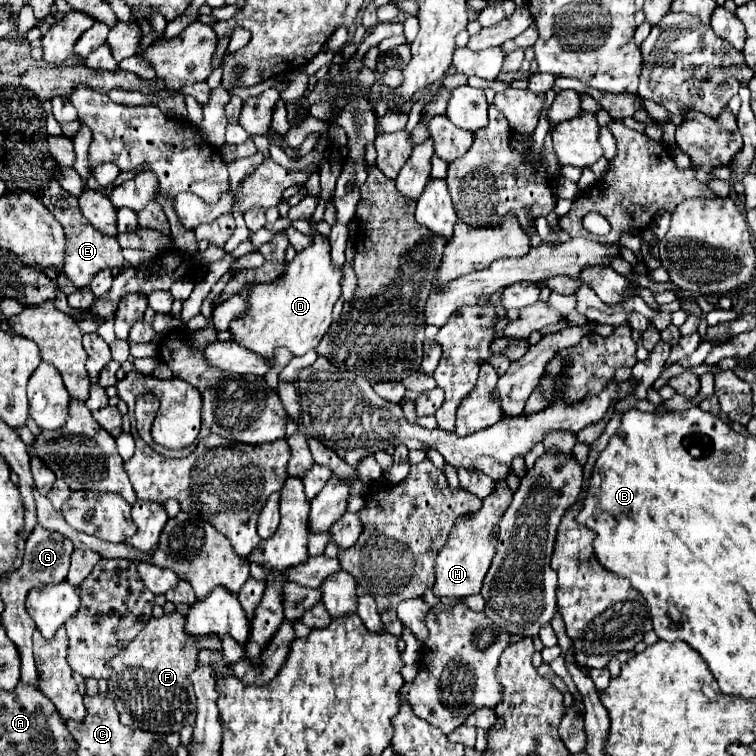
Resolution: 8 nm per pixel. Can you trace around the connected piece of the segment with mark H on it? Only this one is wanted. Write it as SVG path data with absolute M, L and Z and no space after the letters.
M496 484L496 492L488 496L488 500L482 500L484 506L476 516L468 516L464 520L456 522L456 528L452 528L452 536L448 538L446 548L438 554L436 560L436 584L432 588L434 596L446 598L446 596L472 596L478 594L484 582L484 576L490 568L490 562L496 554L496 536L498 536L498 522L512 502L512 492L504 484Z

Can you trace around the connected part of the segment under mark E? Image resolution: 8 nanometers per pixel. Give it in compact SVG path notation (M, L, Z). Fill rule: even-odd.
M56 180L44 190L40 190L40 200L42 204L54 214L54 218L62 224L66 232L66 264L64 264L64 274L80 288L88 288L92 278L100 270L114 270L124 264L124 258L120 256L120 246L116 244L116 238L104 236L92 224L88 224L78 208L78 198L68 194Z

